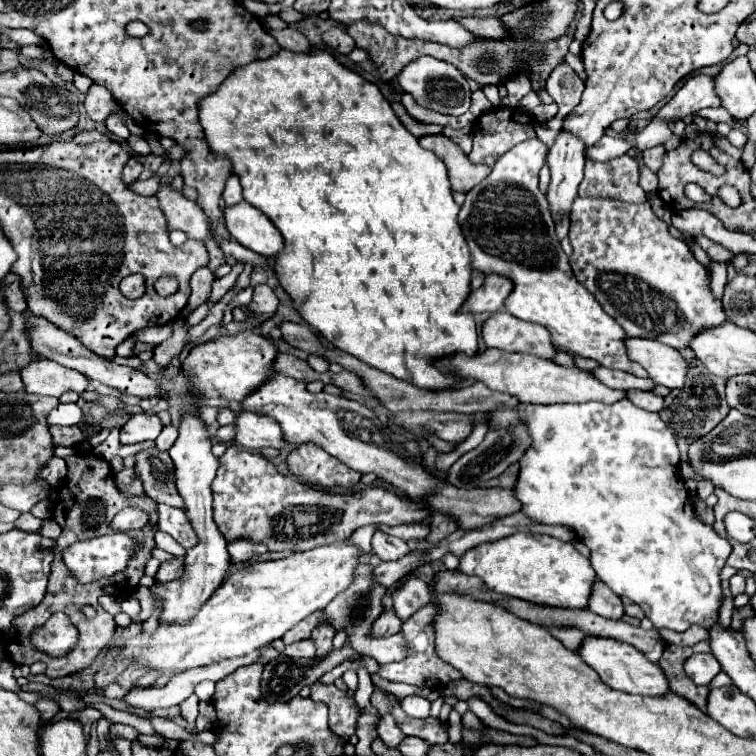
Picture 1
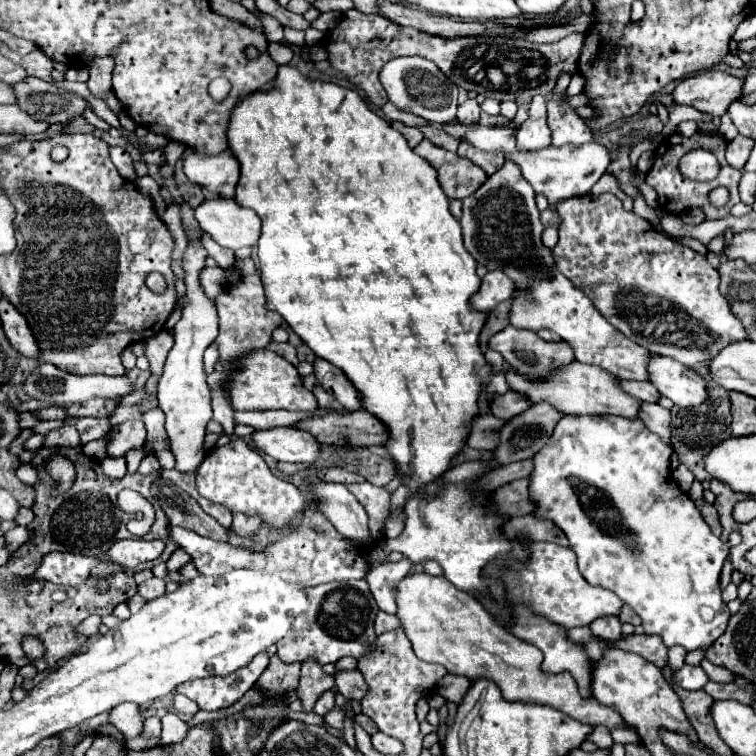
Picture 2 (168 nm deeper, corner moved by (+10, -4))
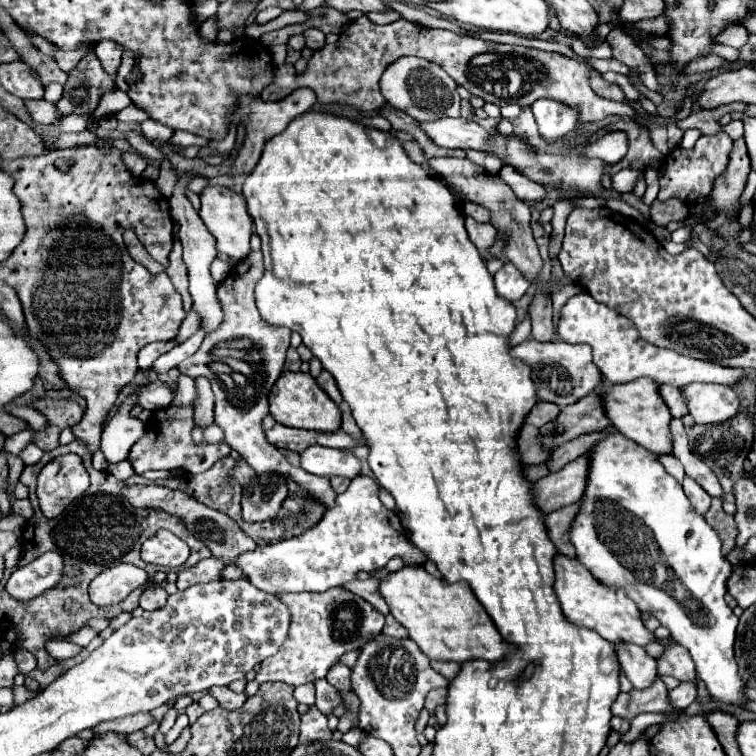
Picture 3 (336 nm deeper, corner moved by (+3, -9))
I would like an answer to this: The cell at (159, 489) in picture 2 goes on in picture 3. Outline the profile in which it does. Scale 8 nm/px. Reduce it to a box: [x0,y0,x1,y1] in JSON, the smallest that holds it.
[123,485,257,563]

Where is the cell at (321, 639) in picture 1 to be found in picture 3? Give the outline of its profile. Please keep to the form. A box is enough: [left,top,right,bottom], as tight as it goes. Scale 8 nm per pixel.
[301,705,331,741]

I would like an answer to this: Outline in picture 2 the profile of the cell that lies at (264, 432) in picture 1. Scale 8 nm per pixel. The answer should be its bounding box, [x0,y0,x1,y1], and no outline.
[252,428,320,464]

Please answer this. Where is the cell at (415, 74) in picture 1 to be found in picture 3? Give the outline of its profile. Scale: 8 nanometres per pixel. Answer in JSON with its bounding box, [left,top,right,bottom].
[381,57,461,123]

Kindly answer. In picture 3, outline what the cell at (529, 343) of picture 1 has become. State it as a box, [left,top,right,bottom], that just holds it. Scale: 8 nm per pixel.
[509,339,601,407]

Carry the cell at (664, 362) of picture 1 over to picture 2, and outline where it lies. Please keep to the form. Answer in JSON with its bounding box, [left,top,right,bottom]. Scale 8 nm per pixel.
[650,356,708,408]

